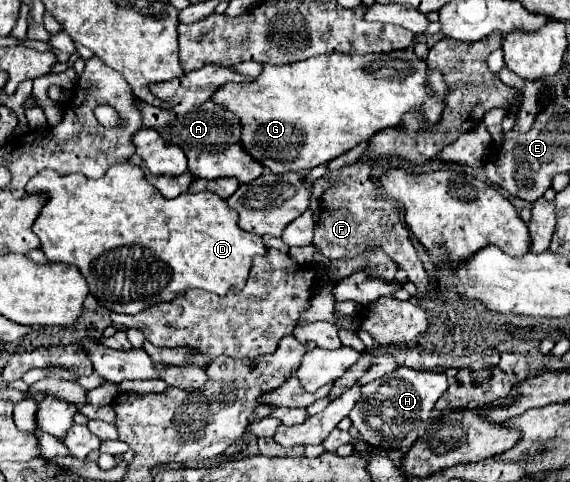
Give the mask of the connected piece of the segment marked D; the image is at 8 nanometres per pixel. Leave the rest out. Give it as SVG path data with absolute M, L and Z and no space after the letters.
M129 162L113 164L105 176L97 180L83 174L61 176L55 170L43 170L29 180L27 192L47 196L41 214L33 224L33 232L39 236L47 260L77 266L87 280L89 292L111 312L139 314L153 304L173 302L177 294L191 288L207 292L227 292L231 286L243 288L253 256L267 252L261 236L241 230L237 226L237 212L233 212L217 194L207 190L197 194L185 192L167 200L145 180L145 176L141 176L141 168Z

